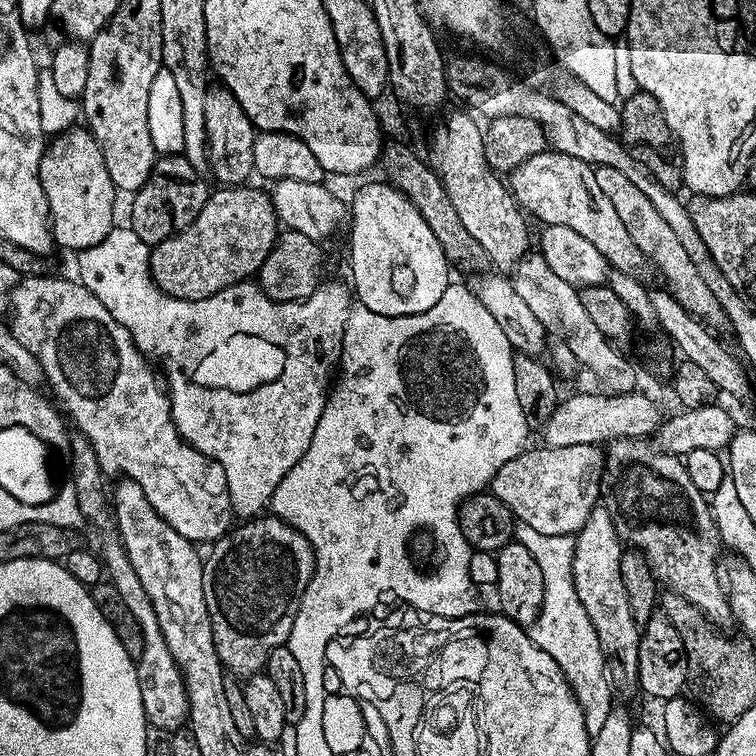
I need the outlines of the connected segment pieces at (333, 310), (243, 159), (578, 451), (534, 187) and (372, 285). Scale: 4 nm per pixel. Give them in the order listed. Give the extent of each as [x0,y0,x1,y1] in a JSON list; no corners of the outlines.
[[76,226,354,518],[205,86,257,185],[490,444,603,537],[510,150,649,277],[348,182,450,316]]

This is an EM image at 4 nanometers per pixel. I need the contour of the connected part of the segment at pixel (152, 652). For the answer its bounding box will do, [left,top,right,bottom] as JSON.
[102,543,188,734]

